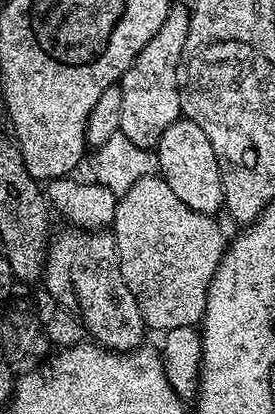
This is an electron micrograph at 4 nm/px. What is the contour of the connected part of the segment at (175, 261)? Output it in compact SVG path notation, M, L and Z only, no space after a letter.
M158 174L136 180L128 192L120 195L112 223L120 276L124 276L128 292L136 296L151 331L197 327L201 323L212 276L228 245L214 221L211 215L188 208Z

